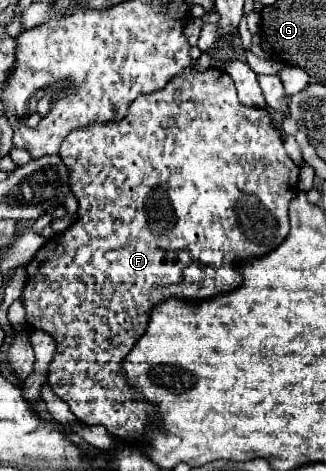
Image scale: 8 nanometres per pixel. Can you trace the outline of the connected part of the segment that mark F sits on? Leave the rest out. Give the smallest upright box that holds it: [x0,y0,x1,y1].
[21,68,299,446]

